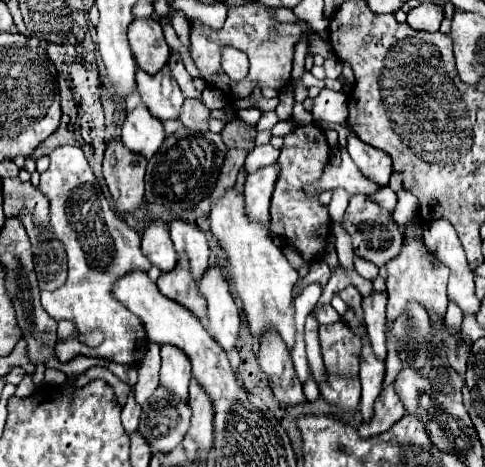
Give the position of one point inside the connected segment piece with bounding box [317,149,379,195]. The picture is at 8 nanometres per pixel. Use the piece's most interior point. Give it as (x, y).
(347, 175)

